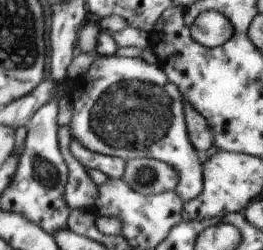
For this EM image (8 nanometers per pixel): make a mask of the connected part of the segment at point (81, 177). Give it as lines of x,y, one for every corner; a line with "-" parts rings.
69,124
59,127
60,151
63,151
64,159
68,164
69,180
64,197
72,209
81,209
95,212
98,201
98,185
92,181
90,171
74,157
71,150
73,140
72,129

